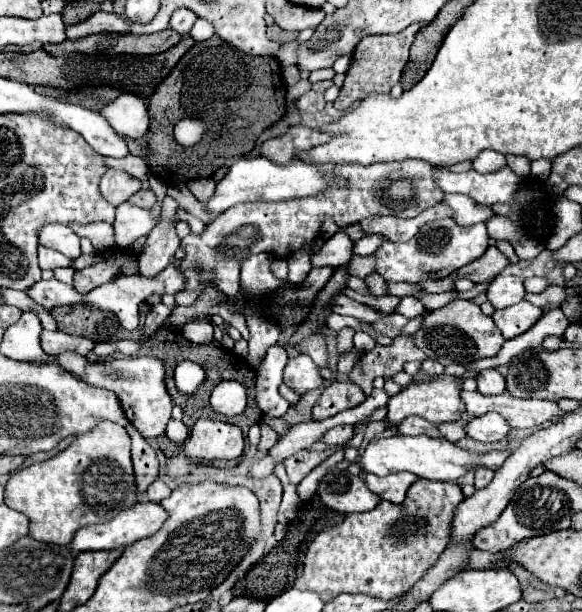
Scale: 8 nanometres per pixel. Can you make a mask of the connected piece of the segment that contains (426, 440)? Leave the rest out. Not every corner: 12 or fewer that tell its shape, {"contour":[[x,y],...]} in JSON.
{"contour":[[427,435],[375,439],[361,473],[457,481],[497,469],[511,449],[475,455]]}

